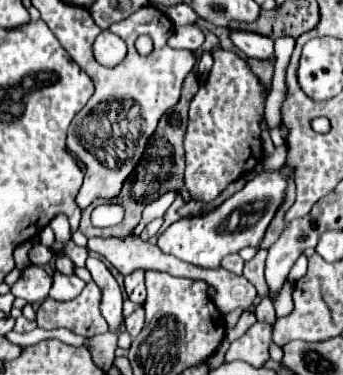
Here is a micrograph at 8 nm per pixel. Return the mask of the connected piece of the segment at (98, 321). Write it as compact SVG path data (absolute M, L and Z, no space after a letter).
M88 282L82 294L70 302L56 302L46 298L38 312L38 328L68 328L74 334L92 338L96 334L108 332L108 324L100 314L100 288L94 282Z

